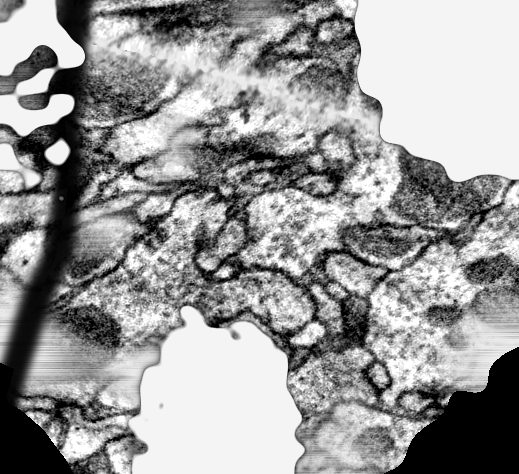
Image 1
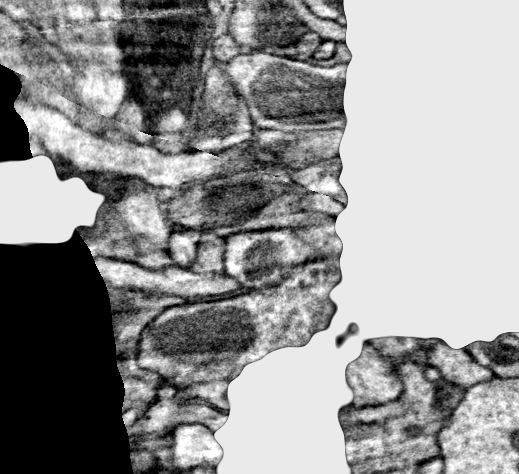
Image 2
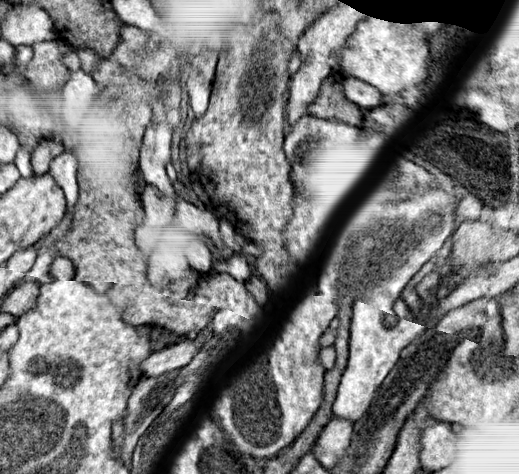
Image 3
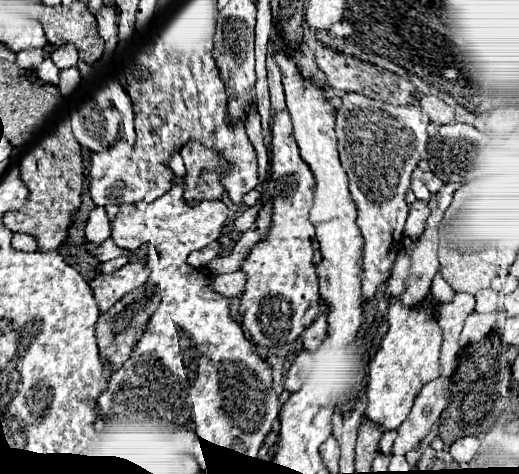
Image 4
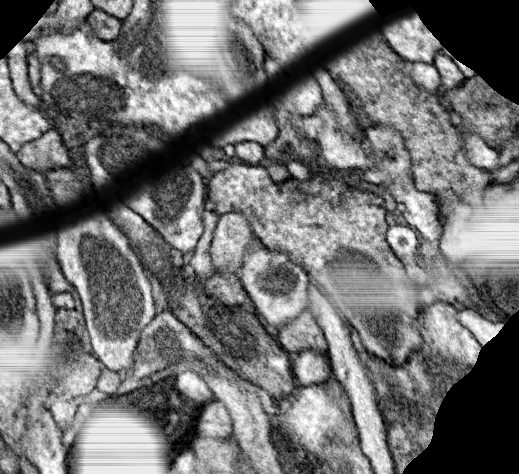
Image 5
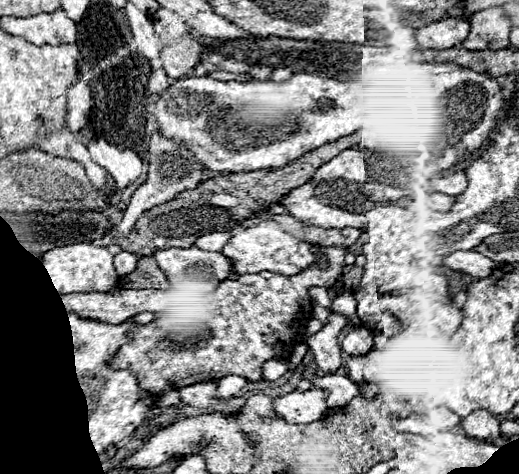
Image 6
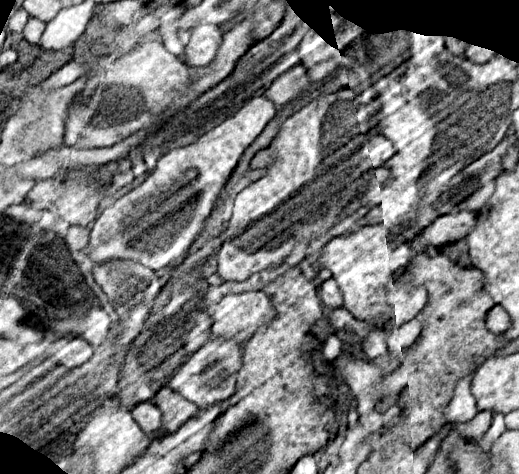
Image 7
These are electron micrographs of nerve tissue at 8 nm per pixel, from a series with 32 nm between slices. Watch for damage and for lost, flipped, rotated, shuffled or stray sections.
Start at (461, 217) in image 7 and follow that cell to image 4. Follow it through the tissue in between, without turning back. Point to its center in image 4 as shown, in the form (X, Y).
(108, 289)

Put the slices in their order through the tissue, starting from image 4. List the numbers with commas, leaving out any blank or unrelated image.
4, 1, 2, 5, 7, 3, 6

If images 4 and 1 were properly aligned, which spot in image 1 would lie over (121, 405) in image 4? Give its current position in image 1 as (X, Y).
(452, 208)

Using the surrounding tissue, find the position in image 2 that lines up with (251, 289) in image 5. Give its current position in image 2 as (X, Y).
(264, 234)

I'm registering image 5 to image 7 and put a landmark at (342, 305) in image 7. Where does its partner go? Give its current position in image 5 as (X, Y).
(262, 146)

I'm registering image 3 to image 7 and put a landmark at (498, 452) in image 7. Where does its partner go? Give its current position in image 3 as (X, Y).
(7, 136)

